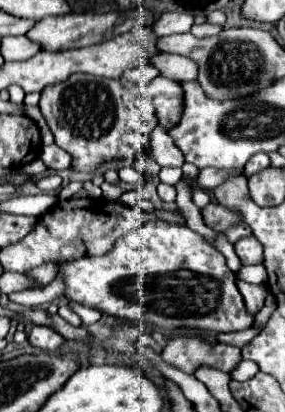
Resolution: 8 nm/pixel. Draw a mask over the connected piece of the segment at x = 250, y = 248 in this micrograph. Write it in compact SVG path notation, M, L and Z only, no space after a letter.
M255 237L239 239L233 247L235 247L235 253L239 255L243 265L257 265L263 261L263 247Z

